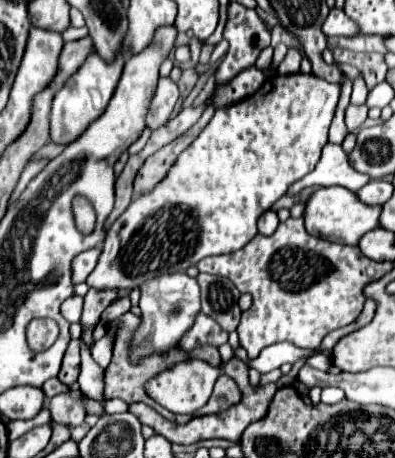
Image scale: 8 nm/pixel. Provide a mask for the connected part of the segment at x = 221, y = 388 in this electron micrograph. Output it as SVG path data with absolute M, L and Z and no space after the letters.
M223 375L221 379L217 379L213 395L209 397L209 403L199 413L195 413L195 415L219 413L219 411L225 411L231 405L237 405L239 401L241 401L241 397L239 397L237 385L231 379L227 379L227 375Z

